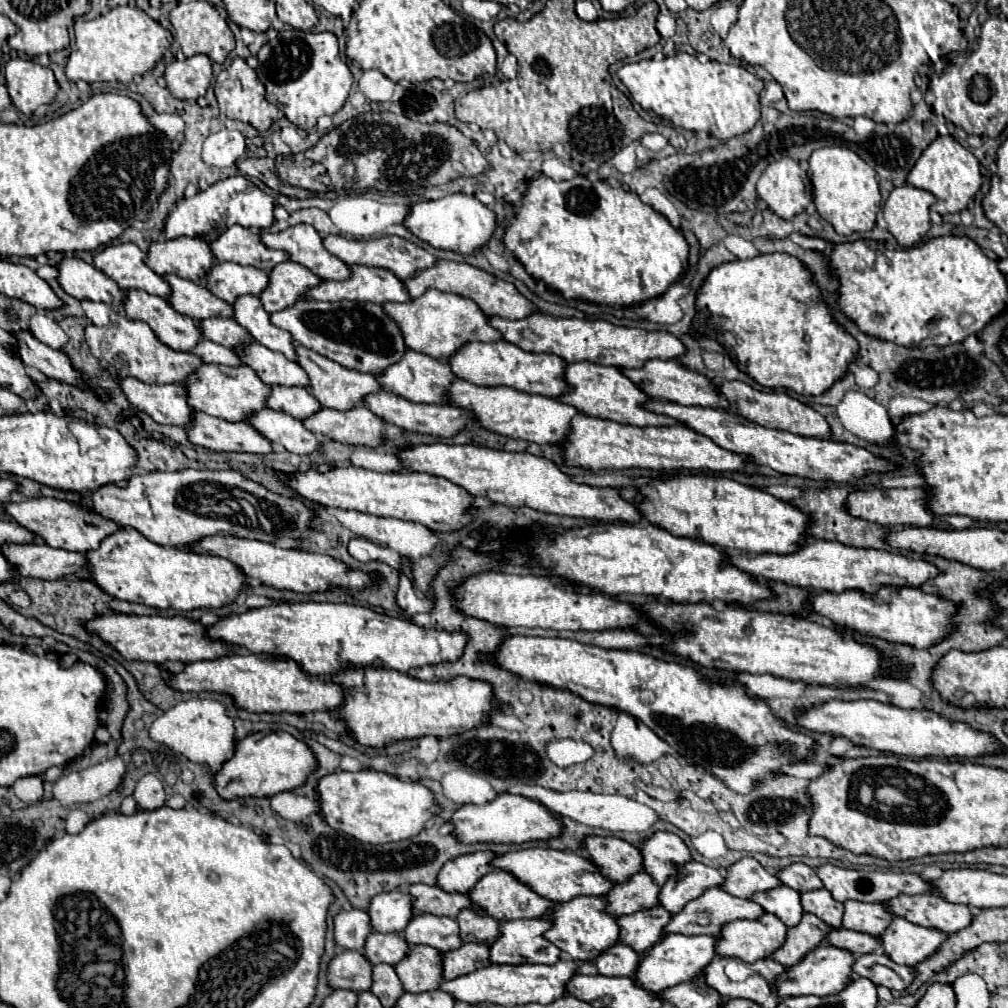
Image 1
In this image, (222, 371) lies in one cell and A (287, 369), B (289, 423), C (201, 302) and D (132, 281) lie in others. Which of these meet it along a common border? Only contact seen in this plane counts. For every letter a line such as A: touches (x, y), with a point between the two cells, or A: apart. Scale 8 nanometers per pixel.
A: touches (255, 374)
B: touches (254, 412)
C: apart
D: apart

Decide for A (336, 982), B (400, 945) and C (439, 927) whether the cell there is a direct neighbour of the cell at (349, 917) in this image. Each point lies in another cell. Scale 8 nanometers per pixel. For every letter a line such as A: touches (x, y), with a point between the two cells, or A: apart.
A: touches (350, 949)
B: touches (365, 941)
C: apart

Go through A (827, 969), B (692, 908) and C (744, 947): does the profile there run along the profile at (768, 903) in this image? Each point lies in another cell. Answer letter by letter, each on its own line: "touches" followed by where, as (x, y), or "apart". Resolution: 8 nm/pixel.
A: apart
B: touches (758, 904)
C: touches (777, 918)

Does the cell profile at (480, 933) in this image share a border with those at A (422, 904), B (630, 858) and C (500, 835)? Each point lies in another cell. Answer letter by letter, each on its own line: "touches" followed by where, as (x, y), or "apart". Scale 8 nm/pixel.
A: touches (461, 909)
B: apart
C: apart

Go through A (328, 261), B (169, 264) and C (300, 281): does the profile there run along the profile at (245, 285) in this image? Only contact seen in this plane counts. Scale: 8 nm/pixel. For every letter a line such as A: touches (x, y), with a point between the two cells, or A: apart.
A: apart
B: touches (206, 271)
C: touches (266, 283)

